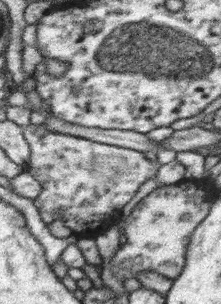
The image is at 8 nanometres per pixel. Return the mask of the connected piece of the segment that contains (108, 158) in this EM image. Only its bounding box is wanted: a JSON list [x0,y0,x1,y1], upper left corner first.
[23,124,162,234]

